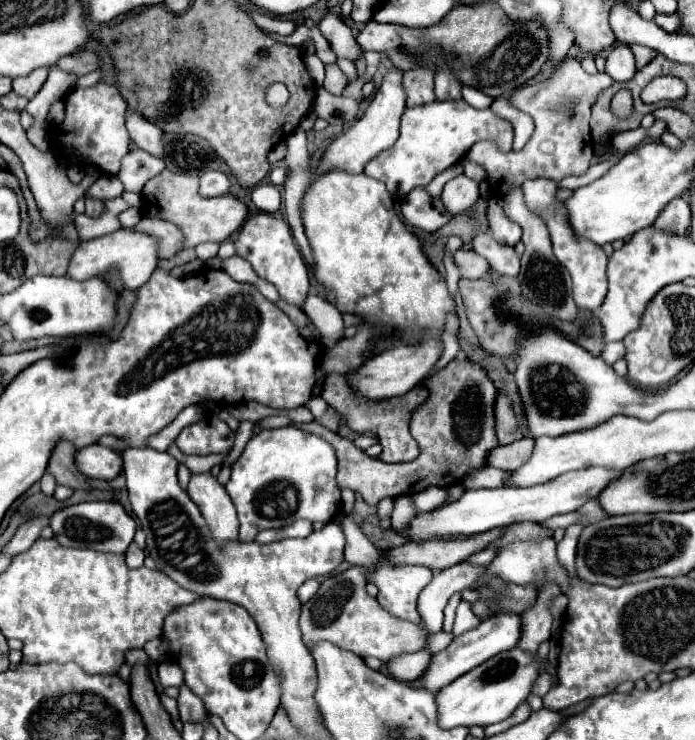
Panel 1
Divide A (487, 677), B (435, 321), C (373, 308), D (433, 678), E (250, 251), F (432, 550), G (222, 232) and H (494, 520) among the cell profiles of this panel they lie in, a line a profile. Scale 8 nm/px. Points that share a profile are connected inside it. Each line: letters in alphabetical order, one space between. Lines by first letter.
A
B C
D
E
F
G
H

